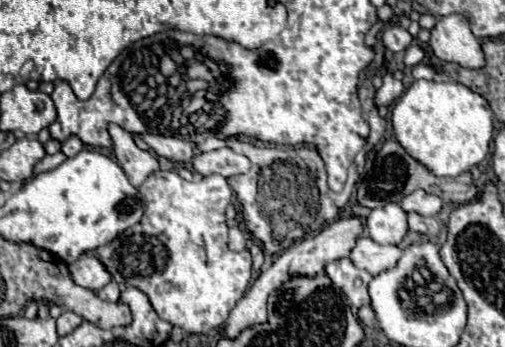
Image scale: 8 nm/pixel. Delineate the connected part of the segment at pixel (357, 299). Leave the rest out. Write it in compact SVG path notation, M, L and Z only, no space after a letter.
M349 257L337 259L337 261L329 263L327 265L327 275L331 277L331 281L339 289L343 289L343 293L349 299L349 303L353 303L355 307L371 305L371 299L369 299L369 283L371 283L373 275L369 275L363 269L359 269Z

